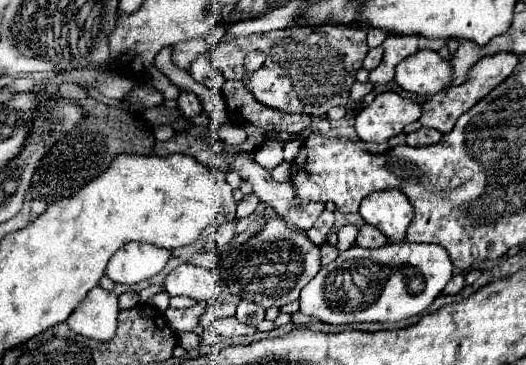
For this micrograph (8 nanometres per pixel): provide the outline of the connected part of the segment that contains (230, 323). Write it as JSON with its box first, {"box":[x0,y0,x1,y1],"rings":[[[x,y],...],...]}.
{"box":[201,317,257,345],"rings":[[[225,317],[215,321],[203,335],[201,335],[201,345],[213,345],[217,339],[229,339],[229,337],[239,337],[239,335],[253,335],[257,329],[239,323],[235,317]]]}

